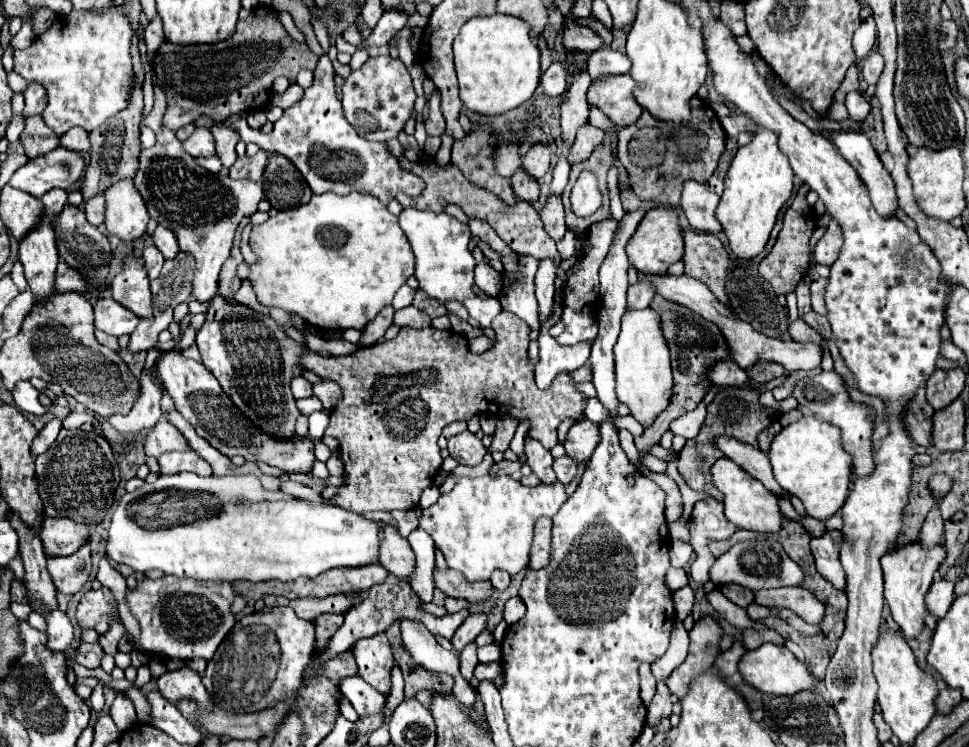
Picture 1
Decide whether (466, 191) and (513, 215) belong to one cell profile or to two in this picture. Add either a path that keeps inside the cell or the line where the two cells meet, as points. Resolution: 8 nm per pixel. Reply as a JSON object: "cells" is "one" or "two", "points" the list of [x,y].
{"cells":"one","points":[[490,202]]}

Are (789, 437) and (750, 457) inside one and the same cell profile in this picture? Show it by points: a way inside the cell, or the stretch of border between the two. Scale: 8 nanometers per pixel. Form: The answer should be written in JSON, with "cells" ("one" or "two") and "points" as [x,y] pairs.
{"cells":"two","points":[[767,453],[773,470],[774,478],[782,488],[785,488],[787,490],[787,494]]}

